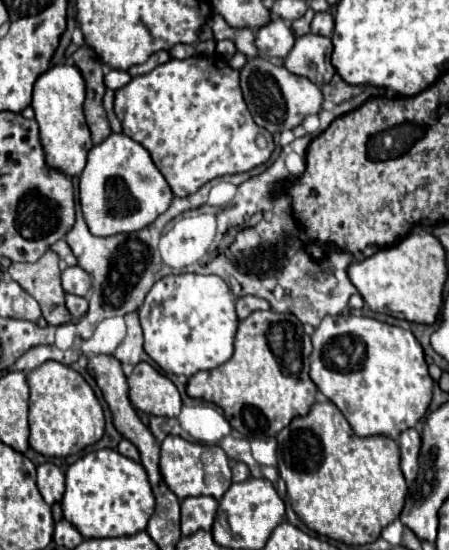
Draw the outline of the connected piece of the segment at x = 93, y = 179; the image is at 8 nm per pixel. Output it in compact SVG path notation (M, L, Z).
M111 133L89 151L87 167L79 183L79 203L85 223L93 235L109 237L133 233L151 225L173 201L173 191L163 173L153 165L149 153L131 137Z

